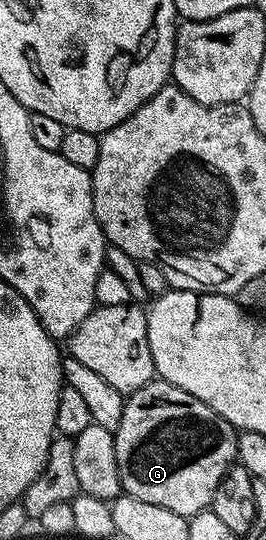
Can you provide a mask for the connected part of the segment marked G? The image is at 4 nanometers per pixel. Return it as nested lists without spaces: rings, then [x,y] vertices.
[[[160,379],[147,382],[126,396],[123,419],[113,435],[122,494],[143,499],[143,503],[155,503],[155,507],[167,507],[167,511],[175,511],[175,515],[186,519],[206,512],[215,487],[219,487],[223,475],[237,461],[237,435],[238,430],[227,419],[195,399],[195,395]]]

